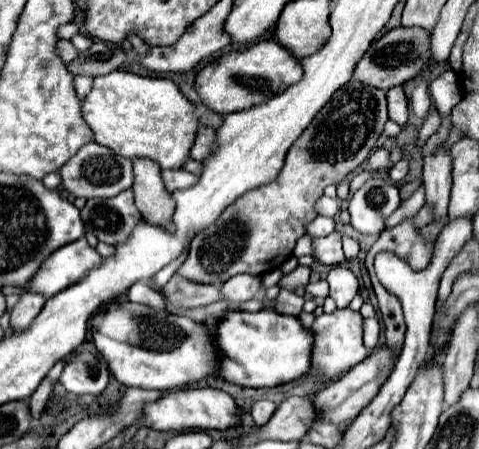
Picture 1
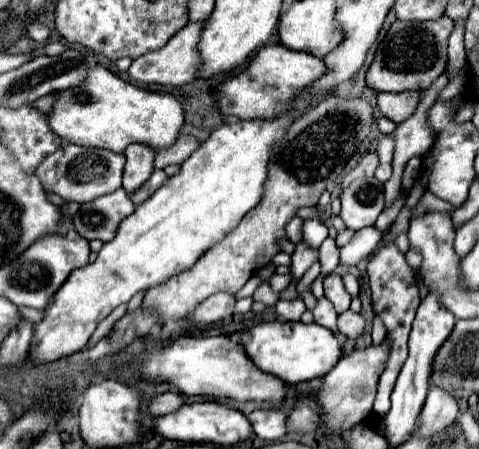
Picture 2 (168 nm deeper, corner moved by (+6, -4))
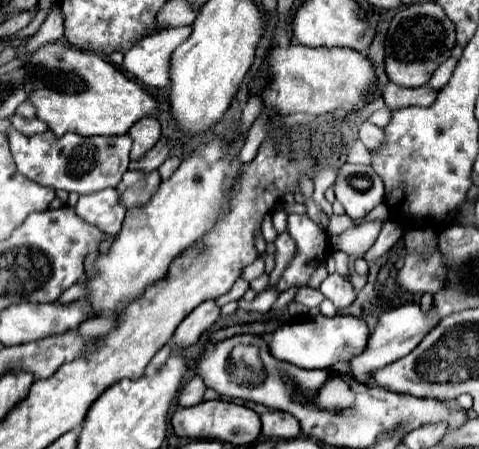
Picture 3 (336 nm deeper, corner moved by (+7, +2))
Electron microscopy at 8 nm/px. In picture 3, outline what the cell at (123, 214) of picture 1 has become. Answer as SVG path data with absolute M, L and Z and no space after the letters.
M114 189L96 191L92 195L80 195L76 213L90 225L96 225L106 235L116 235L122 227L126 207Z

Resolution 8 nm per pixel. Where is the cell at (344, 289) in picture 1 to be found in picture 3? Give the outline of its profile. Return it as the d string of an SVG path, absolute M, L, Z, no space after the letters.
M336 273L328 275L322 281L320 291L334 303L336 309L344 309L344 307L348 307L356 299L354 287L342 275L336 275Z

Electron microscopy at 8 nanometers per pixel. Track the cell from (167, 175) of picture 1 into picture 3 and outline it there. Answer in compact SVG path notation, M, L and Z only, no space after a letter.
M128 171L124 173L116 191L120 193L120 199L126 205L126 209L130 209L136 205L144 205L150 199L150 195L158 189L158 185L160 185L158 171L152 171L152 173Z

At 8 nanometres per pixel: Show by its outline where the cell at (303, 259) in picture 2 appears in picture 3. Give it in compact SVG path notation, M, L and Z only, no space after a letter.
M286 231L280 233L278 239L276 239L276 267L270 273L270 285L280 281L282 273L290 265L290 259L294 257L294 253L296 253L296 243L292 241L290 233L286 233Z

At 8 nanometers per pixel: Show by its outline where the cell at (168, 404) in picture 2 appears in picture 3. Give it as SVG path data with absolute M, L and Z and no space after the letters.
M192 377L192 379L180 389L176 401L178 401L180 407L192 407L192 405L196 405L196 403L202 401L204 391L206 391L206 387L204 387L202 379L200 379L200 377Z

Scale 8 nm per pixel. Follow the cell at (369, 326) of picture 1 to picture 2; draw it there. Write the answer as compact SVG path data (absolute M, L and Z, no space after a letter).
M345 311L339 315L337 319L337 329L341 335L345 337L359 337L365 329L365 319L359 315L359 313L353 313L353 311Z

